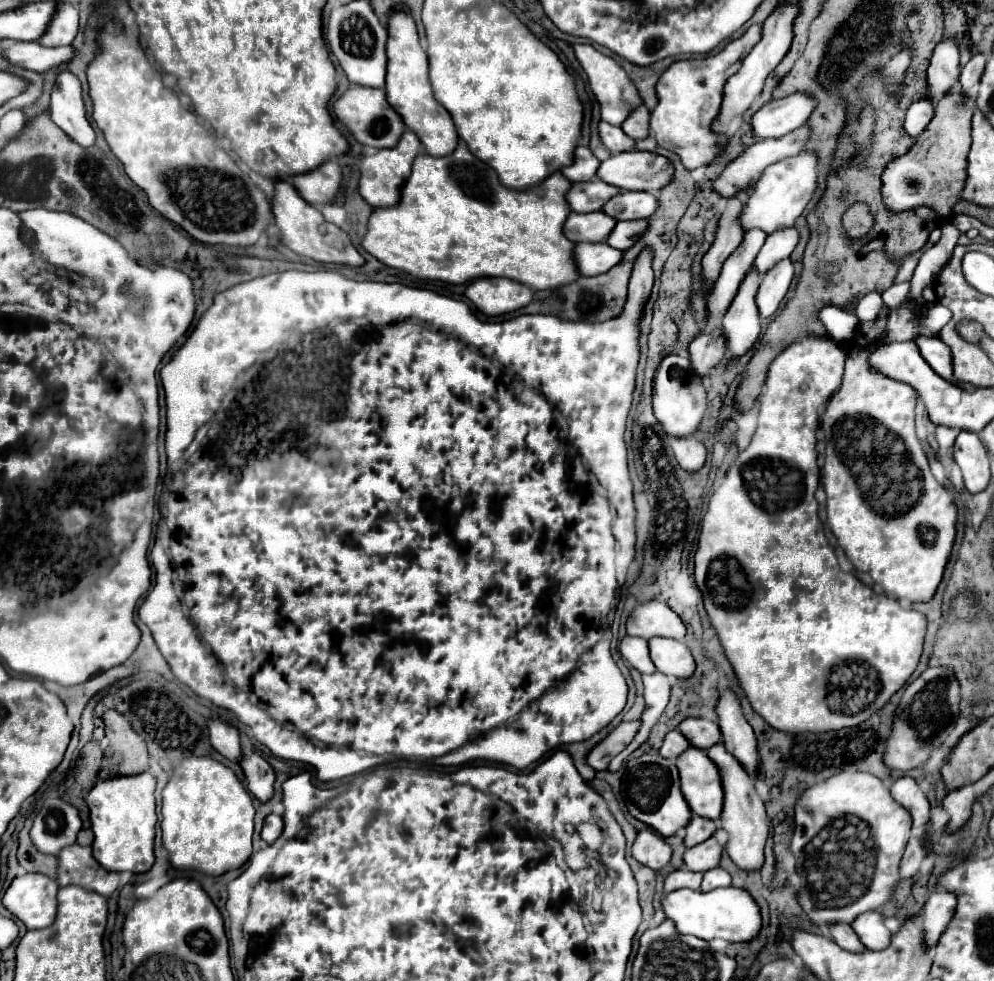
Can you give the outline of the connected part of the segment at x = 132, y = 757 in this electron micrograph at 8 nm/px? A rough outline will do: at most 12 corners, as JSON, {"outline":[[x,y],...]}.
{"outline":[[105,711],[109,777],[147,771],[147,745],[119,711]]}

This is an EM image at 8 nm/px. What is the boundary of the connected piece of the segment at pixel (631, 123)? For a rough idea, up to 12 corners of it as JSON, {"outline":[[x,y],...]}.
{"outline":[[647,107],[633,111],[621,129],[635,141],[649,135]]}

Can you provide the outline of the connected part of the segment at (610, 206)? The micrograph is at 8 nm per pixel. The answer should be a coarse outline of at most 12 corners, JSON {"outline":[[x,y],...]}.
{"outline":[[623,191],[605,203],[615,221],[647,219],[657,199],[647,191]]}

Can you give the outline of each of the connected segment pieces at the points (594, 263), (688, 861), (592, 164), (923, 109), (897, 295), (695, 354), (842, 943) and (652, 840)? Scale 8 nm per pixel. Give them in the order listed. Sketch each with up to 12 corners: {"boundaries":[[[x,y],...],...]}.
{"boundaries":[[[577,243],[579,275],[591,277],[615,267],[623,251],[607,243]],[[717,839],[687,849],[683,863],[691,871],[719,865]],[[575,147],[573,165],[563,167],[571,183],[591,181],[599,161],[589,147]],[[929,99],[907,109],[905,131],[917,137],[933,119],[935,105]],[[893,283],[883,293],[889,309],[909,299],[909,283]],[[721,329],[703,331],[689,345],[691,369],[707,377],[725,357]],[[833,923],[833,941],[851,953],[865,951],[851,925]],[[653,831],[637,833],[633,857],[659,871],[671,847]]]}

